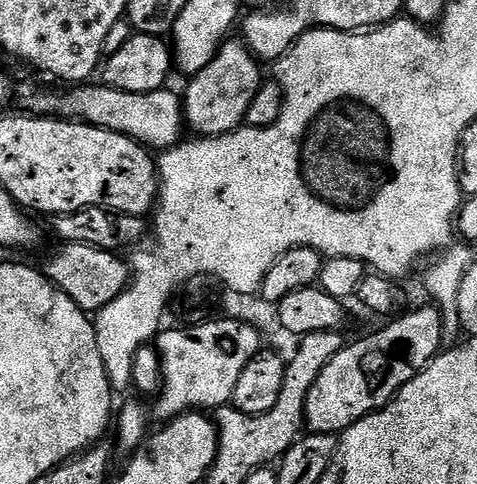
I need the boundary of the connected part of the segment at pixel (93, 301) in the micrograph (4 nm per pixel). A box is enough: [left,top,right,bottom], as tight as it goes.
[40,243,131,314]

